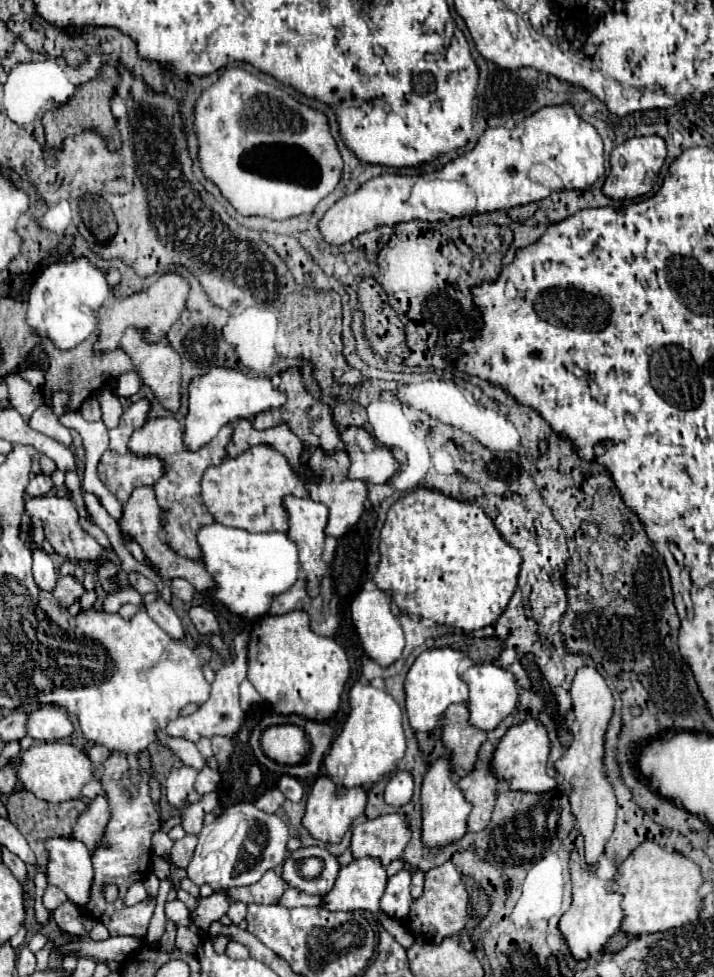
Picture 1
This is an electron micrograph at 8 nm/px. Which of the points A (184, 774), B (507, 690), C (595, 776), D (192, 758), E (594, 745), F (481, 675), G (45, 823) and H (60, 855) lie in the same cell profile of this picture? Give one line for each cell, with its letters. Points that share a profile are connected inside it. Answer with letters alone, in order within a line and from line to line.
A
B F
C E
D
G
H

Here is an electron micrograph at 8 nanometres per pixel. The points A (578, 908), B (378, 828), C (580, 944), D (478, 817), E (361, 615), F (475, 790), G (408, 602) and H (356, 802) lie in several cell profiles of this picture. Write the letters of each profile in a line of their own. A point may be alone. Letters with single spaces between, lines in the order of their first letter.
A C
B
D F
E
G
H

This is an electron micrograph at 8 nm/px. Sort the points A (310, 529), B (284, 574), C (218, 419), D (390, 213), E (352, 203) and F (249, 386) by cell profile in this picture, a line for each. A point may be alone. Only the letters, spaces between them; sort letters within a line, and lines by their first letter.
A
B
C F
D E

